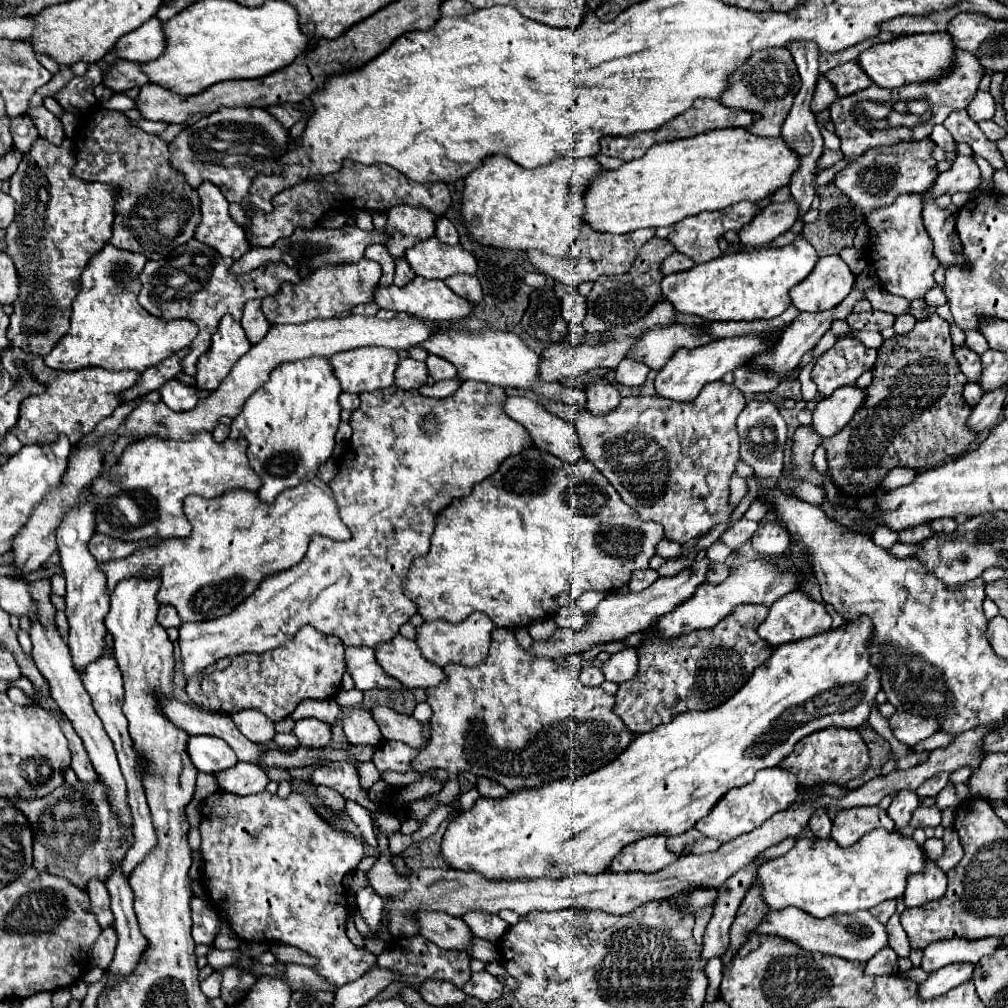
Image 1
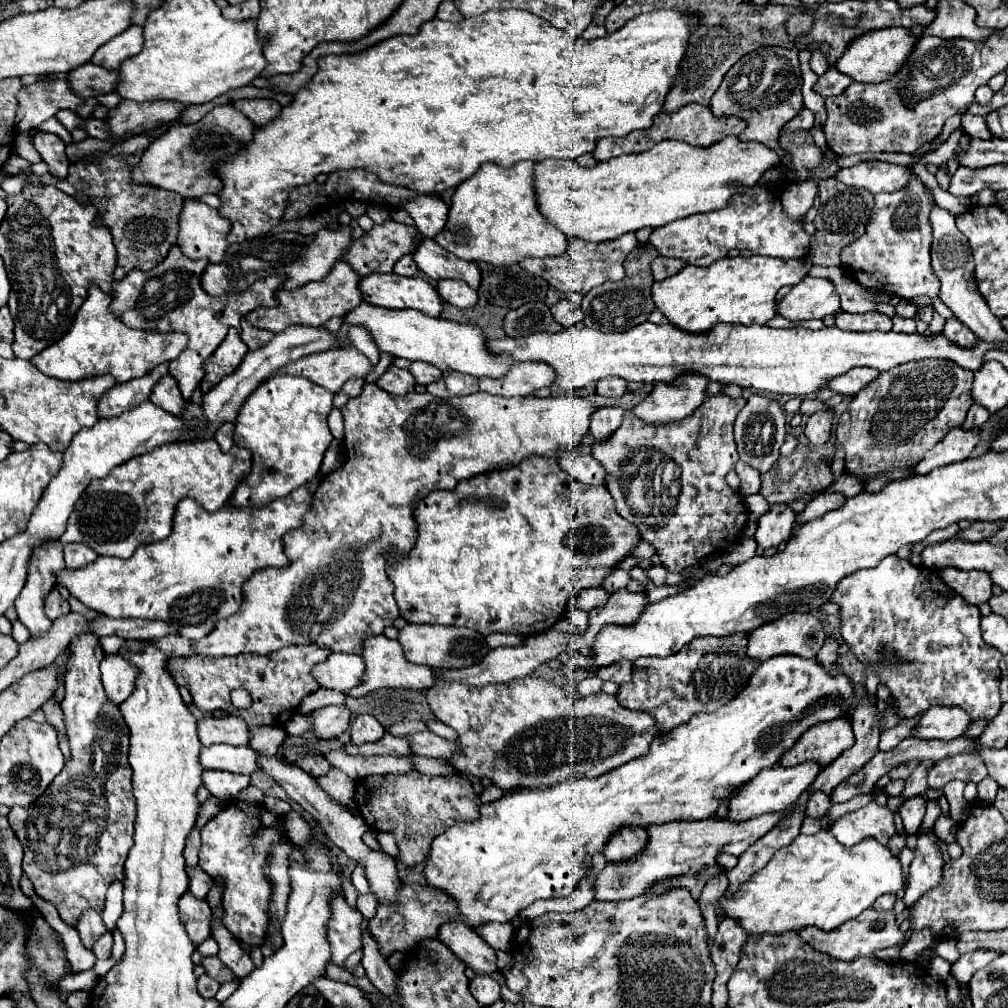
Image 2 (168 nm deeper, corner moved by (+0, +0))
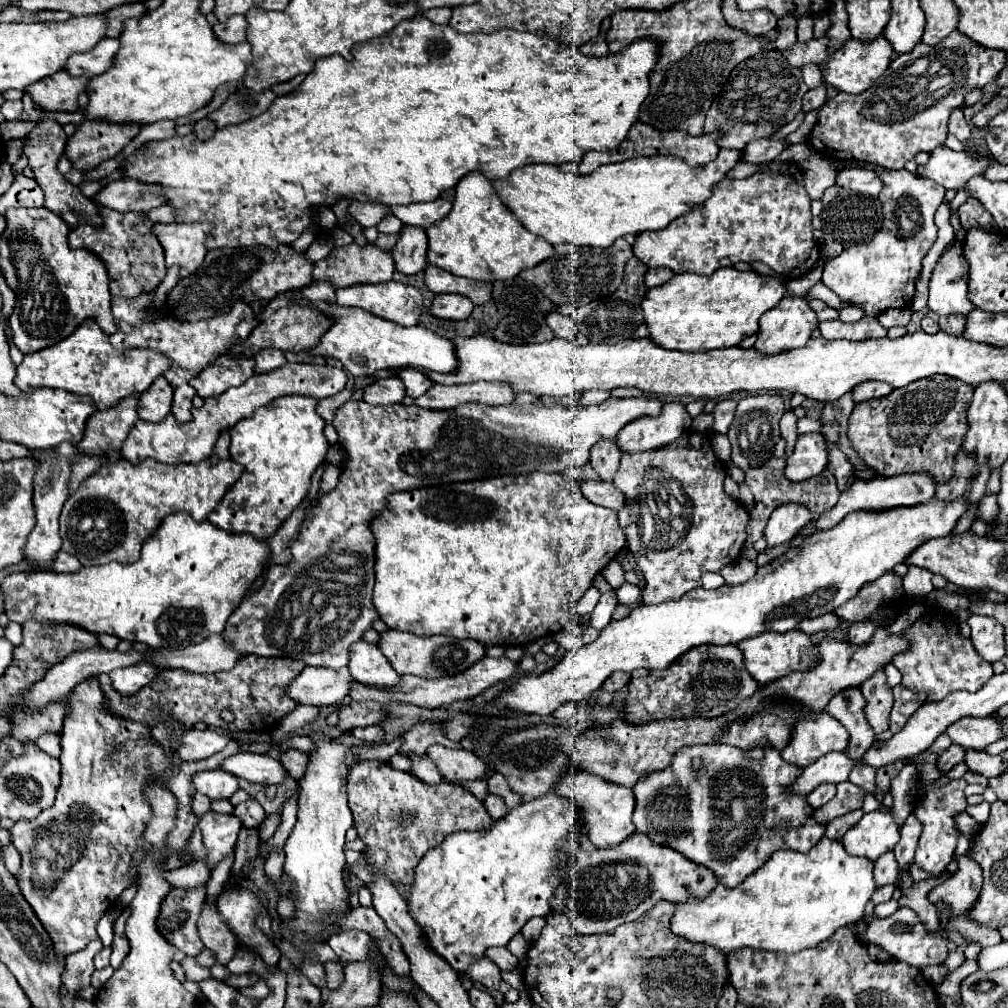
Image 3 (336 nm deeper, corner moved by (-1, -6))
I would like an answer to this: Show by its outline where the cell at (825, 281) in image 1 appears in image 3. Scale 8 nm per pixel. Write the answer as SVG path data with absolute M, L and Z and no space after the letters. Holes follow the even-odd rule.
M786 296L774 310L768 310L762 316L754 348L768 356L802 348L816 326L816 314L810 310L808 302L804 298Z

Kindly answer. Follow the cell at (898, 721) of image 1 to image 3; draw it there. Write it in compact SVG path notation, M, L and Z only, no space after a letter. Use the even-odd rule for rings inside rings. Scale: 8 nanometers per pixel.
M962 718L960 722L952 724L946 734L960 746L970 750L982 750L992 742L1006 738L1002 734L1002 724L998 718Z

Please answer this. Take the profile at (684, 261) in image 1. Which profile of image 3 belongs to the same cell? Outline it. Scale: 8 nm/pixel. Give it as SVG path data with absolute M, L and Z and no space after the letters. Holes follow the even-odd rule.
M650 268L650 270L646 272L644 284L646 284L646 288L650 290L650 288L656 288L656 286L666 284L672 276L674 276L674 272L672 272L670 268Z

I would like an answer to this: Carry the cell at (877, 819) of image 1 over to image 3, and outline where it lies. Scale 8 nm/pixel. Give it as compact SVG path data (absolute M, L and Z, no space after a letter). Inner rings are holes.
M874 810L870 814L864 814L862 820L844 834L842 844L848 854L876 860L878 856L894 850L898 840L900 828L894 822L892 814Z

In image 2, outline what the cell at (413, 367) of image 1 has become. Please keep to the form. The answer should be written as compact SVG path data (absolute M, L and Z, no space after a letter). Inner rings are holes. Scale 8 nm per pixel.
M391 366L379 380L377 386L387 390L389 394L407 394L415 388L413 374L407 368L395 368Z

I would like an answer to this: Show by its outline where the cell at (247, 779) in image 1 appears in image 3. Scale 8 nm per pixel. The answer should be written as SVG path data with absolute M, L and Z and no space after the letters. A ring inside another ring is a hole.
M206 770L206 772L196 772L194 774L194 786L200 794L208 796L210 800L220 800L220 798L230 798L240 786L238 778L226 770Z

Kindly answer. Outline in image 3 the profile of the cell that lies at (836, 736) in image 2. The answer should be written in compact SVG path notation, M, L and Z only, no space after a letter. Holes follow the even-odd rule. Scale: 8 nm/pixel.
M826 712L798 718L794 724L794 734L790 736L790 744L782 750L782 758L800 768L810 766L828 752L844 752L848 744L846 728Z

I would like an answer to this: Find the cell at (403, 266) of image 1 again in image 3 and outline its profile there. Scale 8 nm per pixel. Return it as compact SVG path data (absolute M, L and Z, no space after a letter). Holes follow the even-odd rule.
M402 226L398 242L392 250L396 270L400 270L402 274L422 272L428 266L426 250L428 240L424 230L420 226Z

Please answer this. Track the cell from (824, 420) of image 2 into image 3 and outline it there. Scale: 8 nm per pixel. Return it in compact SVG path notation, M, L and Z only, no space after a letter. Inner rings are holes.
M802 434L796 442L794 454L786 460L784 474L790 482L800 482L822 474L826 462L826 442L822 434Z

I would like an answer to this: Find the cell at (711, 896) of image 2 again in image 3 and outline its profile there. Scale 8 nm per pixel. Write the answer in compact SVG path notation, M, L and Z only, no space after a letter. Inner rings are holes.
M726 744L686 746L678 750L678 754L674 754L666 770L658 770L658 774L650 774L650 778L642 778L642 782L634 786L634 826L636 832L650 836L652 842L670 846L686 858L692 858L694 862L710 868L720 884L724 884L726 888L734 888L738 886L738 882L742 882L742 878L758 870L772 852L782 848L808 852L824 836L828 822L814 820L814 808L806 802L806 796L790 792L792 782L796 782L796 778L800 776L802 768L784 762L778 750L744 752ZM694 758L700 758L700 768L694 768ZM738 804L742 804L744 808L736 808ZM726 826L730 828L726 830Z

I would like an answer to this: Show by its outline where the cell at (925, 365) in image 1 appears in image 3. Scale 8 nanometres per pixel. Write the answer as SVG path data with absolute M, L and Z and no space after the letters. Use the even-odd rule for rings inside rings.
M938 374L896 388L886 398L858 402L848 422L848 438L862 458L880 476L934 474L938 482L954 476L954 458L968 430L966 410L974 388L956 378Z

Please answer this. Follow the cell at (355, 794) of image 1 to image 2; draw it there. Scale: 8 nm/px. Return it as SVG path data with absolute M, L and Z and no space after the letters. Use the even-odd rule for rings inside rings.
M305 756L305 758L299 758L297 762L295 762L299 768L303 768L305 772L309 772L311 776L315 776L315 778L321 778L321 776L325 776L333 766L325 760L325 756Z

